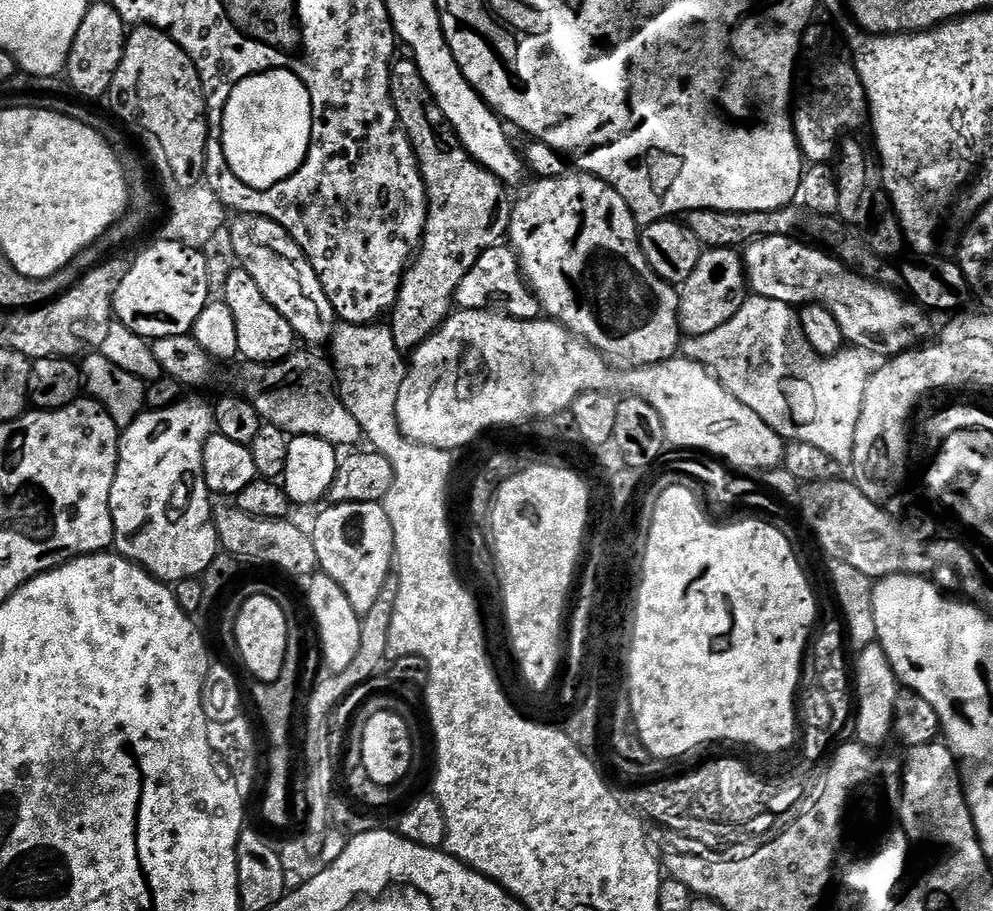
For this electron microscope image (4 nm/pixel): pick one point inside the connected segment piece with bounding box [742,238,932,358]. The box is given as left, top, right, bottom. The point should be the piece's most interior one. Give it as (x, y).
(875, 319)

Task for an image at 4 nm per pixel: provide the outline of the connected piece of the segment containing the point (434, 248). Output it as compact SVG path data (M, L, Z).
M411 58L397 59L390 74L390 94L394 102L394 110L400 119L400 128L408 135L410 146L420 164L420 173L428 195L428 217L424 226L424 236L420 239L420 247L412 257L412 263L404 271L400 280L400 289L390 313L390 327L394 334L394 342L400 347L401 353L411 353L426 338L434 335L445 320L454 311L454 299L462 278L470 274L474 262L482 258L486 250L497 247L505 239L508 231L509 205L500 204L504 200L505 185L499 178L483 168L462 146L454 130L446 122L442 110L434 102L426 82L422 82L422 74L418 74L416 61Z

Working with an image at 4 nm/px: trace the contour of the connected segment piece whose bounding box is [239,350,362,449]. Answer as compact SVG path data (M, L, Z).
M297 350L284 360L273 364L248 364L240 376L240 388L245 400L258 410L261 421L278 426L289 436L313 436L351 449L362 440L362 433L354 414L346 410L334 383L334 376L325 364L308 352Z

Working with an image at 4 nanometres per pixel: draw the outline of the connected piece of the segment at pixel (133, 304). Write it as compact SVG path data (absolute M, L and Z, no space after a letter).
M162 238L157 244L149 246L145 252L140 252L129 263L126 278L116 286L116 293L112 299L112 310L115 319L125 324L134 334L149 342L158 338L174 338L189 335L198 322L198 314L210 303L210 289L206 278L206 258L203 251L184 245L180 240Z

